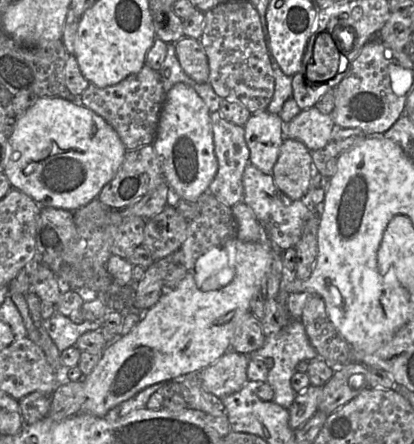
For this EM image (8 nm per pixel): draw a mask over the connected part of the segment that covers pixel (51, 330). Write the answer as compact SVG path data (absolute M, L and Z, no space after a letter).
M55 313L49 319L43 320L43 327L57 346L59 352L73 347L82 334L91 330L99 330L103 324L103 320L85 320L80 324L76 324L67 316L59 313Z

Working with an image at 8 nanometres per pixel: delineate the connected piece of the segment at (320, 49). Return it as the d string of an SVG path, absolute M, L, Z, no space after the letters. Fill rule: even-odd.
M322 32L314 42L313 56L306 68L306 78L310 83L320 83L333 78L340 62L343 48L341 35Z

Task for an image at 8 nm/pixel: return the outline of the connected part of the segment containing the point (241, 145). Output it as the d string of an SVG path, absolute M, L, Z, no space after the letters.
M218 110L210 115L214 151L218 161L217 173L208 191L229 207L243 201L243 173L249 161L249 149L245 141L244 127L235 125L222 117Z

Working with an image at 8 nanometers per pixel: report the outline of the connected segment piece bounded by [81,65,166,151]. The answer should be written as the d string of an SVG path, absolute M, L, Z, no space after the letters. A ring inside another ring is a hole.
M144 65L139 72L113 86L99 88L89 84L81 95L81 105L110 124L129 151L154 142L165 94L159 71Z

